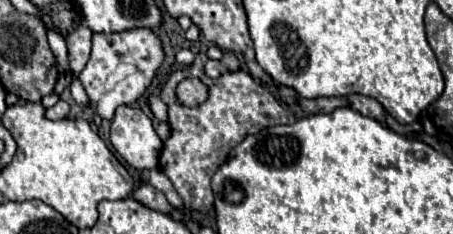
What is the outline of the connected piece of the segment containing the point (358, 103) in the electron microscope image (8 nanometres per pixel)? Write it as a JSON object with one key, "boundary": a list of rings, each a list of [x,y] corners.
{"boundary":[[[350,95],[348,101],[350,101],[350,107],[354,107],[356,111],[360,111],[362,115],[366,115],[366,117],[370,117],[370,119],[376,119],[376,121],[380,121],[382,125],[388,127],[388,123],[386,123],[386,117],[388,117],[388,115],[386,115],[384,107],[382,107],[378,101],[374,101],[372,97]]]}

